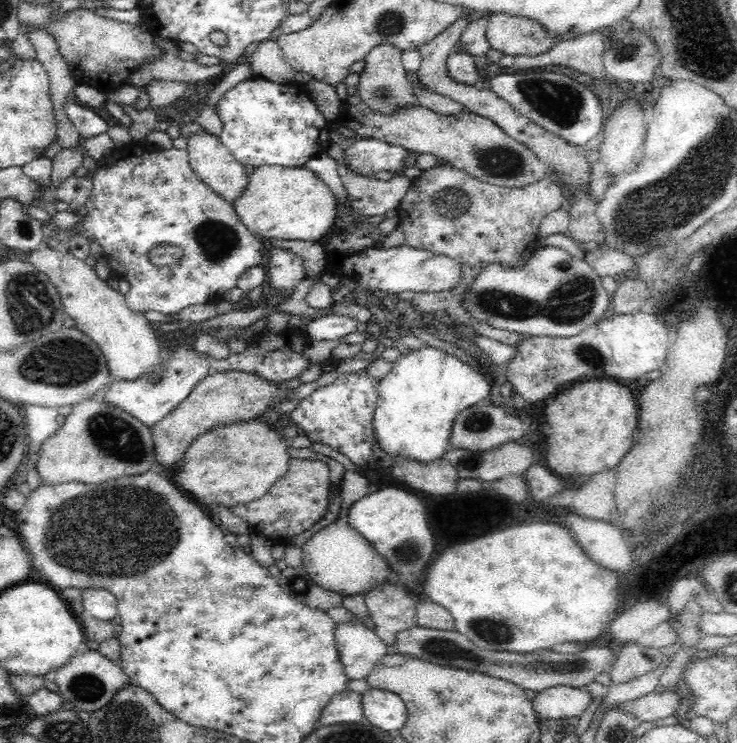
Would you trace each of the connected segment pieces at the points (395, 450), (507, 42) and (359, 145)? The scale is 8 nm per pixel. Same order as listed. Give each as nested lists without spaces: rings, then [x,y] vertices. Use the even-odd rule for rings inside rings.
[[[434,347],[402,355],[380,381],[376,408],[372,416],[374,439],[380,450],[388,454],[390,458],[403,458],[430,464],[442,458],[450,448],[453,425],[458,416],[466,408],[479,403],[480,400],[488,399],[491,386],[491,381],[484,373],[475,371],[463,361],[444,351],[436,350]]]
[[[491,15],[485,35],[491,48],[506,56],[538,56],[556,44],[540,24],[523,16]]]
[[[356,138],[342,151],[343,164],[362,178],[374,178],[380,172],[400,170],[406,149],[373,138]]]

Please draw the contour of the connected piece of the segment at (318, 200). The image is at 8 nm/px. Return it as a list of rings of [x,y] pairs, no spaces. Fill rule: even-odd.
[[[262,165],[247,178],[244,190],[233,200],[242,224],[260,237],[319,242],[336,221],[335,196],[307,168]]]

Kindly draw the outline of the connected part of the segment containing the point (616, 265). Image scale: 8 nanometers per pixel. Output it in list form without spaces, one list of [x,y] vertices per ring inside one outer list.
[[[602,246],[599,250],[587,252],[585,261],[592,268],[595,268],[596,273],[601,277],[624,276],[635,264],[635,261],[629,256],[608,250],[605,246]]]

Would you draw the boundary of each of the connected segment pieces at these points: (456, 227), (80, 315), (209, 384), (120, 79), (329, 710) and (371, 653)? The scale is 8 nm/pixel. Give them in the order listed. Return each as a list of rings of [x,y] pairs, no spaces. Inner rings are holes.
[[[437,159],[436,164],[428,170],[421,171],[420,175],[411,179],[410,186],[401,200],[401,206],[397,210],[399,215],[398,224],[406,236],[406,244],[412,248],[426,249],[430,252],[452,257],[462,265],[460,282],[449,291],[415,293],[412,304],[416,310],[435,313],[437,310],[445,312],[452,320],[470,326],[477,332],[494,340],[503,342],[508,346],[514,346],[515,342],[523,339],[525,335],[514,334],[507,330],[492,328],[483,322],[474,320],[465,308],[461,307],[459,294],[463,293],[486,264],[494,262],[504,263],[511,267],[523,265],[540,248],[539,230],[540,223],[546,216],[555,211],[567,208],[567,201],[562,194],[560,184],[552,176],[530,184],[522,188],[506,188],[500,185],[492,185],[471,177],[467,172],[458,170],[443,159]]]
[[[52,244],[29,252],[25,256],[17,256],[19,260],[31,264],[38,272],[45,274],[57,288],[61,303],[66,315],[74,319],[75,327],[92,337],[92,341],[102,349],[108,363],[108,369],[112,380],[138,380],[140,376],[146,376],[160,364],[160,341],[156,339],[151,323],[141,312],[134,312],[128,305],[125,296],[112,290],[106,281],[98,279],[94,269],[90,269],[86,263],[76,258],[68,249],[62,249]]]
[[[240,371],[210,372],[188,393],[169,416],[151,427],[156,444],[156,460],[164,466],[174,466],[182,460],[188,448],[204,433],[213,428],[247,422],[270,410],[272,398],[287,398],[286,390],[277,389],[269,382]]]
[[[21,2],[19,7],[20,24],[44,25],[50,35],[56,37],[60,54],[67,60],[69,70],[79,84],[90,85],[102,92],[126,85],[128,76],[136,72],[148,60],[160,60],[161,49],[154,43],[153,33],[140,28],[138,24],[114,21],[107,17],[100,17],[92,12],[80,8],[74,13],[61,13],[58,22],[49,22],[48,17],[54,12],[46,6],[32,6]]]
[[[346,690],[332,696],[326,703],[318,718],[318,727],[359,722],[362,718],[361,695]]]
[[[345,623],[335,630],[339,663],[349,681],[367,680],[376,663],[386,654],[386,644],[361,623]]]

